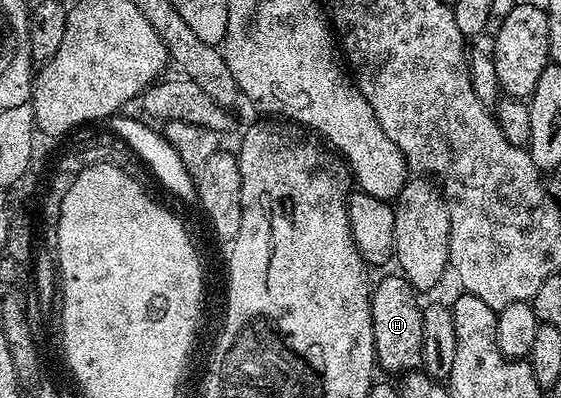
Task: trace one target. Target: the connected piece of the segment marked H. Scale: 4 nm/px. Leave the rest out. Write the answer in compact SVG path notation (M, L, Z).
M393 272L388 274L380 283L375 283L374 289L371 291L372 296L372 327L374 328L374 344L376 345L376 361L379 369L382 371L389 370L397 376L403 375L405 372L416 372L423 367L422 360L422 302L419 302L418 291L415 286L408 283L407 278L399 273Z

